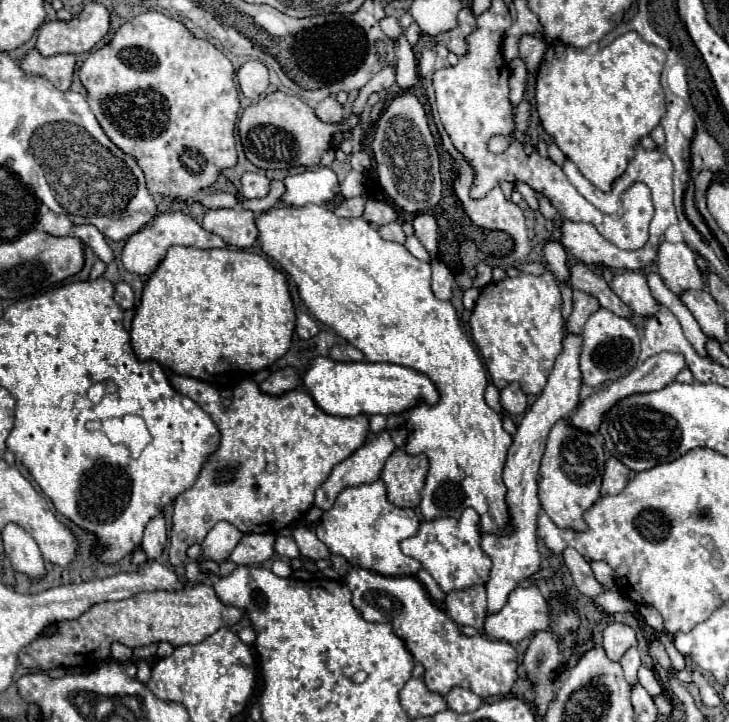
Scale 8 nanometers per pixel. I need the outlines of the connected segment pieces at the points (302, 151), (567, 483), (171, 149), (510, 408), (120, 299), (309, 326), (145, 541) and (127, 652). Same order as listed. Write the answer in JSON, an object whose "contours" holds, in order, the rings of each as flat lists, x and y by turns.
{"contours":[[[272,92,260,102,248,106,238,122,238,134,244,146,246,158,264,170,288,170,294,166,314,168,318,166,322,154,332,148,332,138,336,132,352,132,362,120,360,114,350,114,342,124,326,124,316,114,314,108,304,104,296,96,284,92]],[[566,420,554,424,552,432,548,434,546,450,542,456,538,498,544,512,558,528,576,528,578,532,588,530,582,516,600,498,604,460,604,450,592,434,576,430]],[[156,10,152,12,144,12,136,18,132,18,130,22,126,22,112,38,110,44,94,50,86,60,84,64,80,66,80,82,82,86,86,88,88,92,88,104,90,104,90,110,92,114,96,116,96,120,100,122,104,134,122,150,122,152,128,152,136,162,138,166,142,168,142,172,146,174,146,184,148,184,148,190,152,194,158,194,162,196,164,200,172,200,172,202,182,202,186,198,192,198,196,192,200,192,202,188,210,186,216,182,218,174,226,168,232,168,238,160,236,156,236,148,234,148,234,122,236,122,236,116,238,116,238,108,240,108,240,102,238,102,238,86,234,82,234,66,232,62,210,42,210,40,202,40,202,38,196,38,182,22,170,18,170,16,164,16]],[[508,384,500,392,500,404,508,414,524,414,528,408,528,398,522,392,520,384]],[[118,282,114,286,114,300,118,302,120,308,128,310,128,308,134,308,134,292,132,288,126,284,126,282]],[[296,310,296,334,300,338,304,338,304,340,308,340,308,338,318,334,318,324,316,324,316,320,308,312]],[[158,514,158,516,154,516,148,522,148,526,144,530,144,538,142,538,142,548,148,554,148,560,150,562,156,560,162,554,162,550,166,546,166,540,168,540,168,534,166,534,166,518,162,514]],[[114,642,114,644,112,644,112,658,114,658,116,662,120,662,120,664,126,664,126,662,130,662,130,658,132,658,132,650,130,650,128,646,120,644,120,642]]]}

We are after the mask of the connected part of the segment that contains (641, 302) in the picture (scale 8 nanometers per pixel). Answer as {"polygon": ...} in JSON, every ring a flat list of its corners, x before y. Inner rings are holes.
{"polygon":[[620,272,612,278,610,288,636,316,654,316,660,308,642,272]]}

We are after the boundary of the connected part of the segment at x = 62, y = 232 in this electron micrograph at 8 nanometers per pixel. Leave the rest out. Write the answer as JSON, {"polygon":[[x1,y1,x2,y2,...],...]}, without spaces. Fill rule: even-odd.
{"polygon":[[46,212,42,216,42,226,48,234,52,236,68,236,72,230,72,222,68,220,68,216,64,214,54,214,54,212]]}

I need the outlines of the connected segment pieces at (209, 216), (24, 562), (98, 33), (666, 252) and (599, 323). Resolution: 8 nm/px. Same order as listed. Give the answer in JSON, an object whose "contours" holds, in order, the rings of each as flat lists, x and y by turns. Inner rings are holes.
{"contours":[[[218,208,208,210,202,218,208,232,218,234,228,246,250,248,256,242,254,212,244,208]],[[6,524,2,530,2,540,6,556,10,558,14,570,26,574,28,578,44,576,46,570,40,548,24,528,20,528,18,524]],[[88,2,80,10,80,14,74,16,72,20,68,20,68,22,62,22,62,20,46,22,38,30,36,50,42,56,54,56,54,54,62,54,62,52,70,52,70,54,88,52,108,34,108,30,110,30,110,10,104,4,100,4,100,2]],[[662,242,658,248,658,274,664,284,676,294,682,296,684,290,704,290,702,272,696,264,696,254,684,244]],[[606,308,596,310,588,318,588,322,584,324,582,338,584,338,584,346,582,346,582,356,580,356,580,370,582,370,582,380,588,386,598,386,608,380,618,380,626,376,638,362,640,336,636,328,626,318,616,316]]]}

